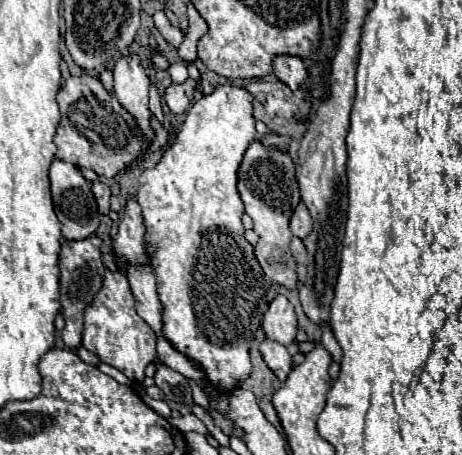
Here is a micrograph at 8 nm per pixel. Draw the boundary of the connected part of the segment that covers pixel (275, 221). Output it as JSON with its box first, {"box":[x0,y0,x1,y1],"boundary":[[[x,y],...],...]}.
{"box":[238,142,300,290],"boundary":[[[252,142],[244,154],[238,170],[238,192],[246,206],[246,214],[254,220],[254,232],[260,236],[256,248],[256,258],[264,274],[276,284],[288,290],[296,290],[296,260],[290,252],[290,216],[300,202],[298,182],[294,176],[294,164],[286,152],[274,152],[274,148],[262,148],[262,144]]]}

